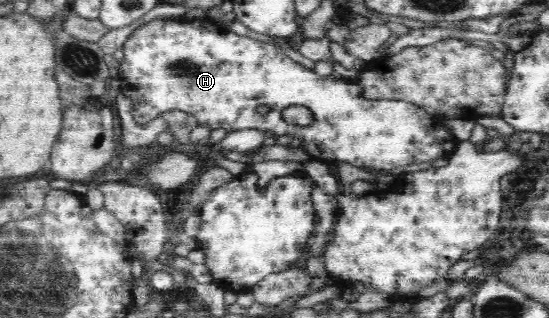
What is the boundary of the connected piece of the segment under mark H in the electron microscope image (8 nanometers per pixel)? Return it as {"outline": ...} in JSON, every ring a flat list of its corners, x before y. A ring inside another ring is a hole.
{"outline":[[208,16,204,18,186,19,184,17,179,19,162,19,162,20,151,20,139,25,125,41,122,46,124,57,120,62,120,71,118,79,121,80,121,93,123,93,132,102,133,119,135,123,145,126,150,121,155,121,162,117,164,113,171,110,179,110,183,113,191,114,197,121,198,124,208,126,210,130,217,130,222,128,223,130,239,131,244,129,257,129,263,132,273,132,275,137,278,136,292,136,293,139,299,140,301,145,304,147,305,152,310,156,311,159,321,160,325,163,331,162,349,162,351,166,357,166,357,168,363,168,365,170,373,171,389,171,392,168,398,166,407,166,407,164,419,164,420,162,433,161,436,158,450,158,455,152,456,146,461,142,453,133,449,133,448,128,445,128,445,124,441,121,435,120,428,112,425,112,422,108,419,108,412,102,405,102,403,100,365,100,362,96,363,87,357,81,349,81,347,79,335,80,331,76,320,76,313,69,307,69,305,66,293,61,287,57,285,51,273,43,264,43,250,36,239,36,236,33,225,28,223,25,219,25,214,20,211,20],[303,105,311,109,315,122,308,126,300,126,285,123,281,112,283,108,287,106,299,106],[257,107,269,107,269,112,260,114]]}

